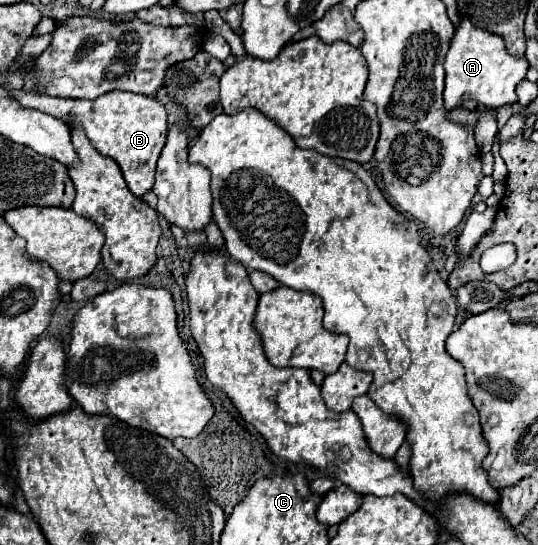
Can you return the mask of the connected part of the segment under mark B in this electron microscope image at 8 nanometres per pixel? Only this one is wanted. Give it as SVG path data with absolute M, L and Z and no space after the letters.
M112 90L96 100L74 100L60 98L60 110L54 110L52 116L60 118L72 128L82 128L92 146L102 154L118 162L124 180L134 196L142 196L154 186L156 160L166 144L166 110L152 96Z

